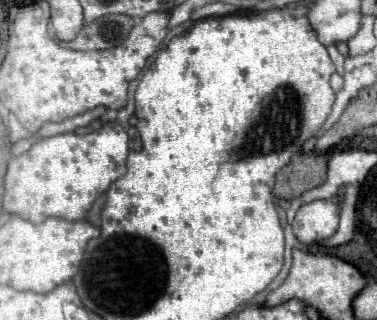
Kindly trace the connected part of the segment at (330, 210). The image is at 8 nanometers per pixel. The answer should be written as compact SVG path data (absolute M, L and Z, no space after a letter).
M316 200L302 204L292 222L294 236L302 244L330 238L338 228L338 206L332 200Z

